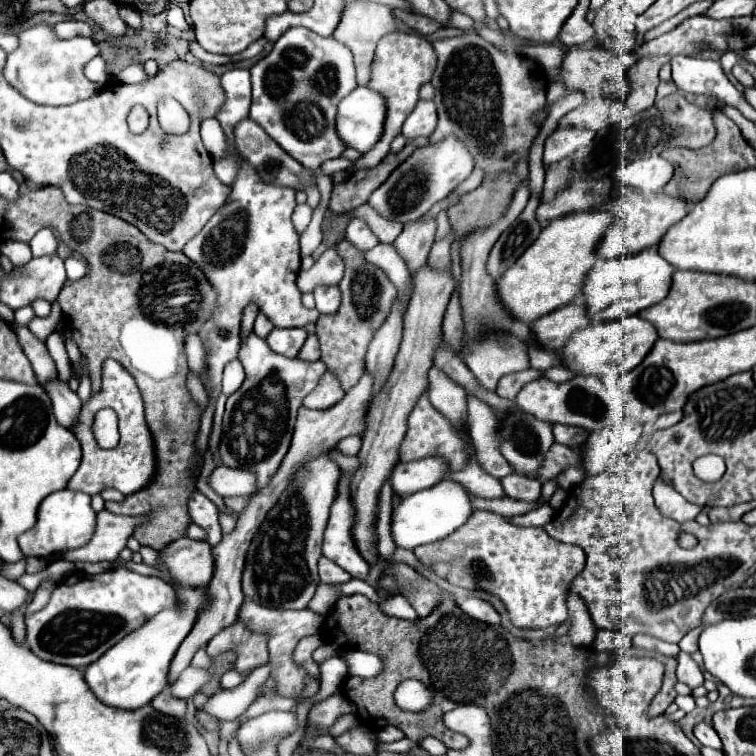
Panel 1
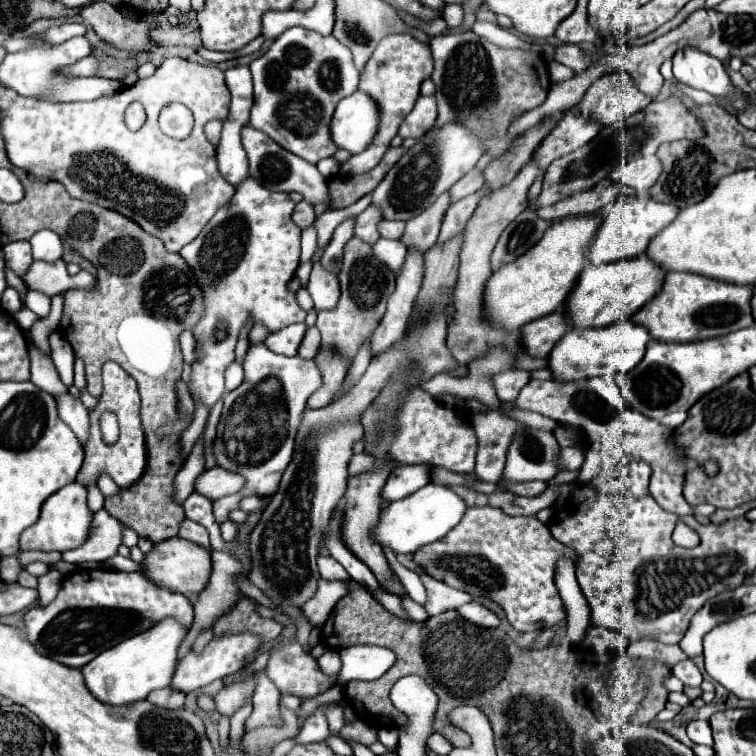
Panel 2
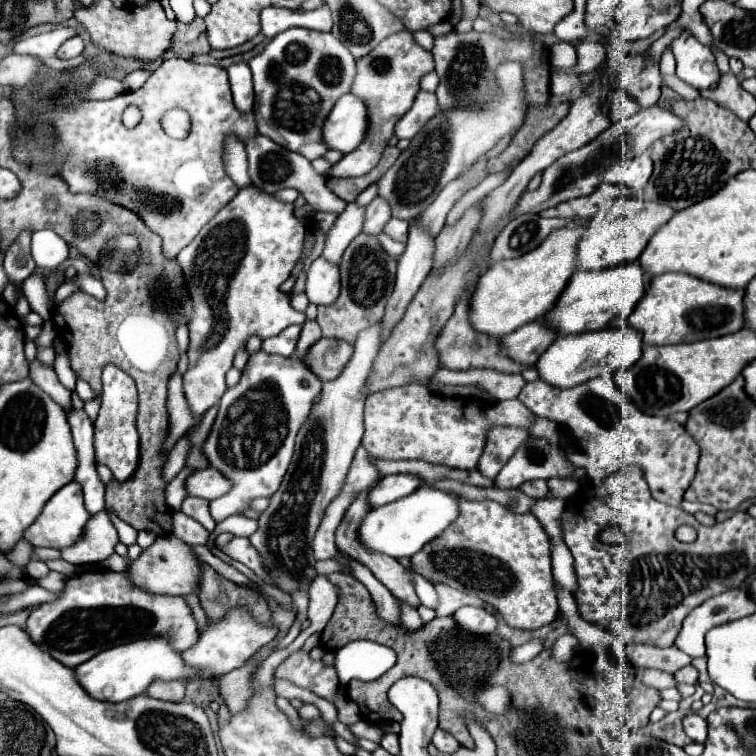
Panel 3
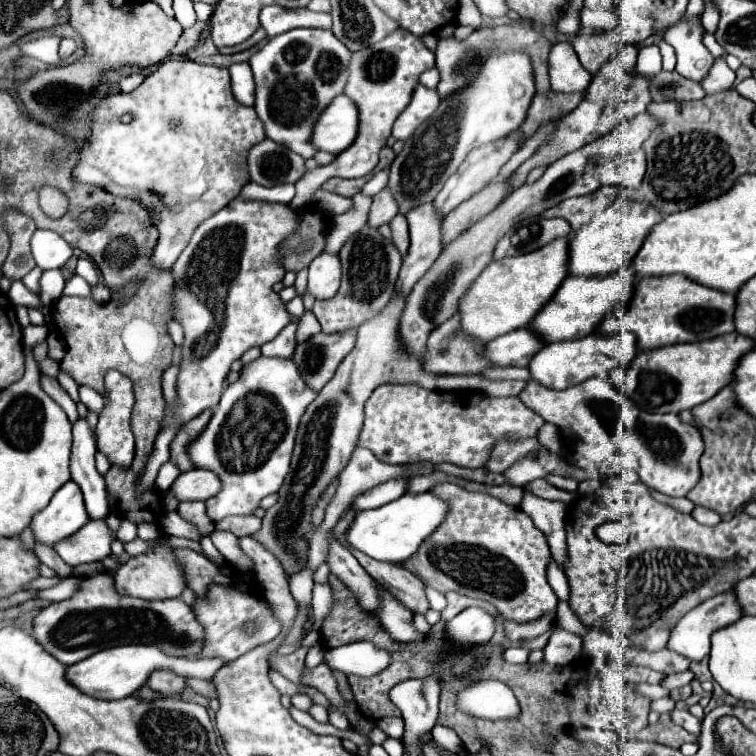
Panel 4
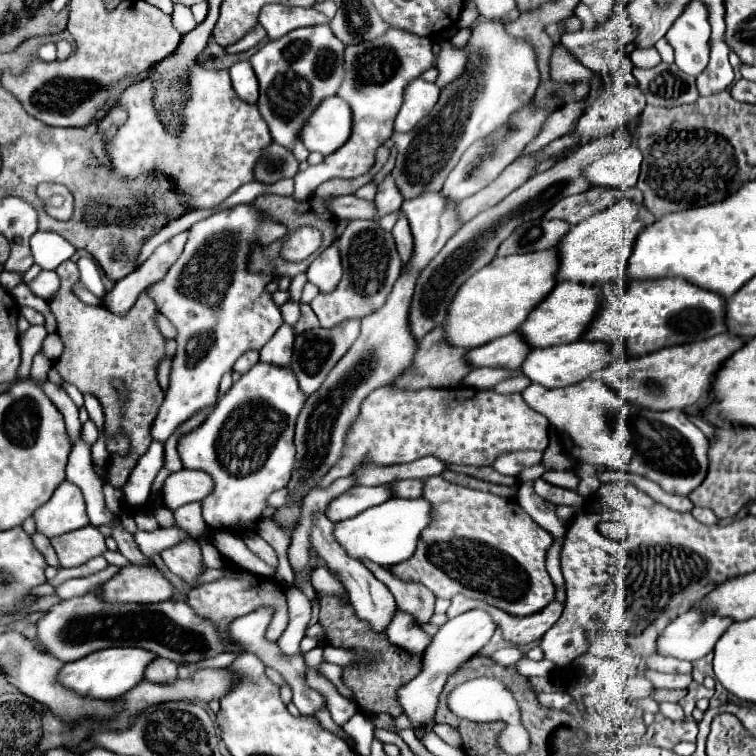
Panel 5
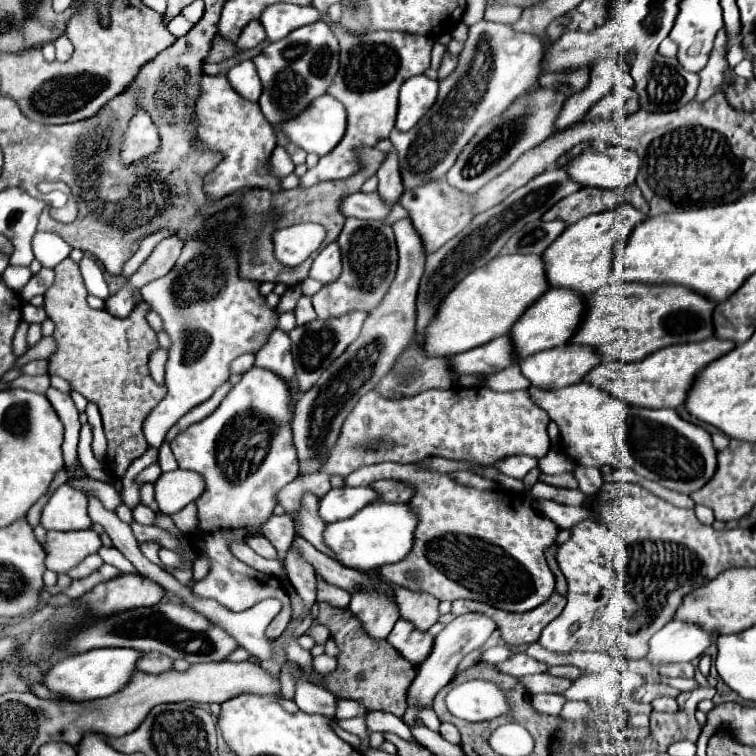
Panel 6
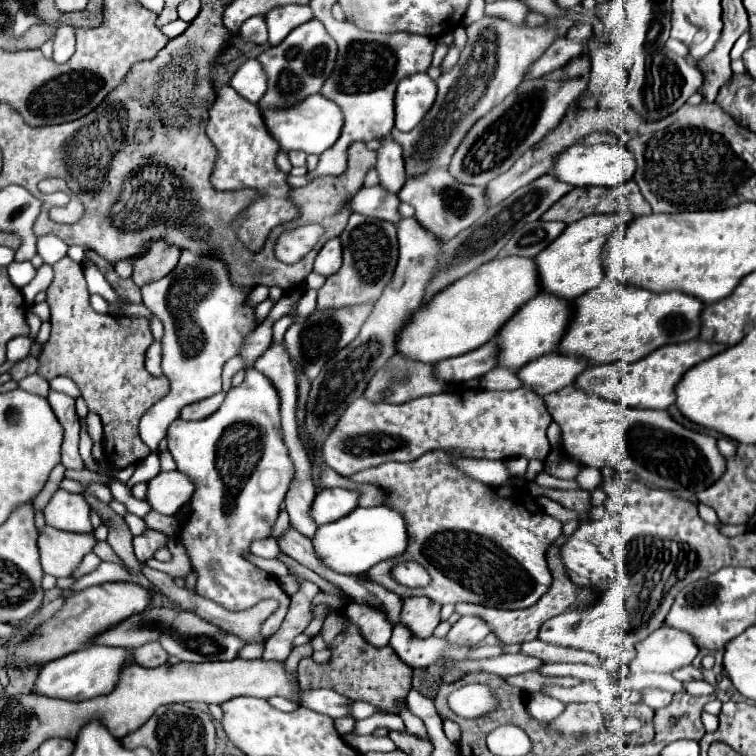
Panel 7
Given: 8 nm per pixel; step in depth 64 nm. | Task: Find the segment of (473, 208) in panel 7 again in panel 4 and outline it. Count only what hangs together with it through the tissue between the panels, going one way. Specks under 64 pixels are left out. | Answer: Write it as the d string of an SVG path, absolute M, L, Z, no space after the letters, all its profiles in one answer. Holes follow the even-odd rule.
M422 204L406 216L410 224L410 248L402 258L402 268L396 282L396 292L408 296L414 284L428 272L442 252L442 222L432 204Z

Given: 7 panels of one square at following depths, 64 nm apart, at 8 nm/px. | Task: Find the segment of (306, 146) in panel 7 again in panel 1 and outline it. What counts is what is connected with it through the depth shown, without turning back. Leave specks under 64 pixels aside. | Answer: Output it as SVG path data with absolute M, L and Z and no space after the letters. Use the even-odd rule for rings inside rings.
M358 86L340 102L336 130L346 146L368 152L382 136L384 118L384 96L368 86Z

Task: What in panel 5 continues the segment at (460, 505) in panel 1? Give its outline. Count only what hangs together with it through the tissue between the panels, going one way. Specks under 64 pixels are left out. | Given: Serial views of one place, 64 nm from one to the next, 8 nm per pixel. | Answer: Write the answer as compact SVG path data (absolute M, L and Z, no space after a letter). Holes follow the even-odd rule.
M422 496L414 500L392 498L380 506L372 506L360 512L354 518L338 522L334 528L334 536L352 558L358 560L366 558L388 568L400 564L402 560L408 560L414 554L420 534L430 524L430 518L432 518L432 504L426 498Z

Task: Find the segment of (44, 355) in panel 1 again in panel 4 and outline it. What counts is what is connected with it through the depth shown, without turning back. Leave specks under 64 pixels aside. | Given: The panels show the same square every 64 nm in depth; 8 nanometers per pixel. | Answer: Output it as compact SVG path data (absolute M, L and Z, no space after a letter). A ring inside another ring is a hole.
M40 374L40 386L42 386L42 390L44 390L56 404L62 406L62 410L68 414L68 420L70 420L70 422L76 420L76 416L78 416L78 412L76 412L76 402L68 396L68 392L58 384L56 378L50 378L50 376L46 376L46 374Z

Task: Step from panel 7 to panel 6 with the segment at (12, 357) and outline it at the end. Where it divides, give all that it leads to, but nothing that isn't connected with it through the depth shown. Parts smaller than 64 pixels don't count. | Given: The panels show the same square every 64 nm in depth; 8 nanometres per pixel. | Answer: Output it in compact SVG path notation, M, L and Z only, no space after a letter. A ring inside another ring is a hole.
M20 322L18 330L16 330L16 336L14 336L14 352L16 356L22 356L26 352L26 332L28 332L28 322Z

